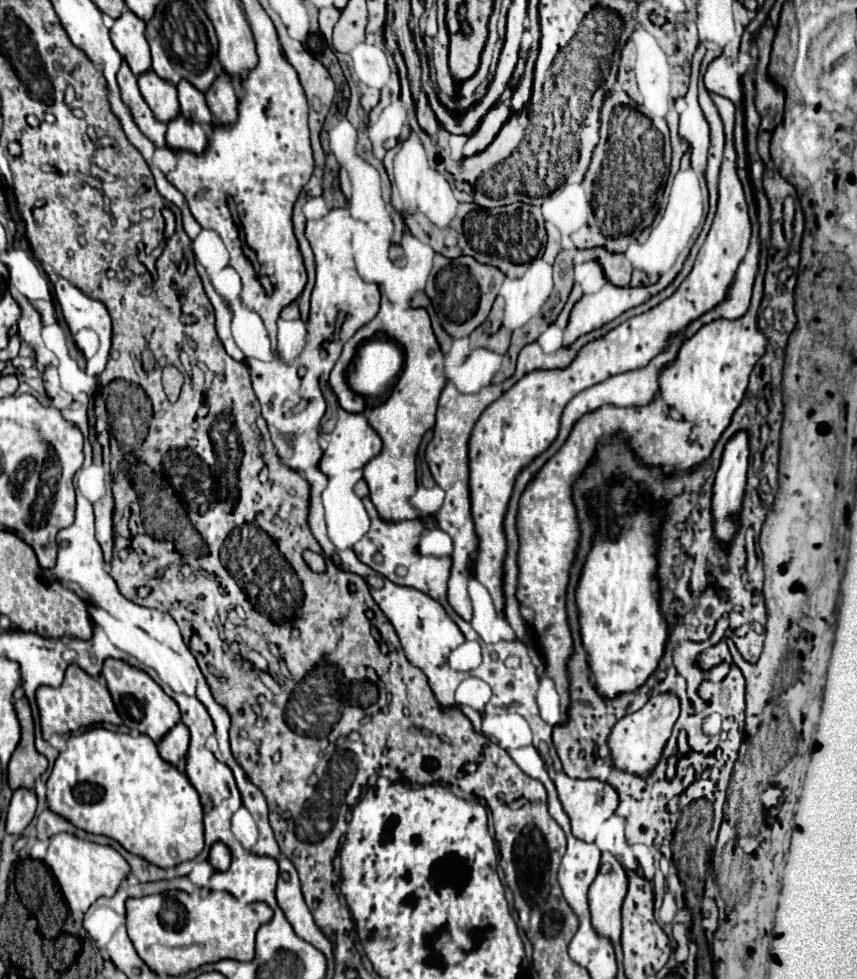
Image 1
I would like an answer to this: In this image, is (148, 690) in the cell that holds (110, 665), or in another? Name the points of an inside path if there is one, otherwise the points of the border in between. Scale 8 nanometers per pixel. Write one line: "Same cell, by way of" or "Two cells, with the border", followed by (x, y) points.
Same cell, by way of (112, 677), (124, 689)

